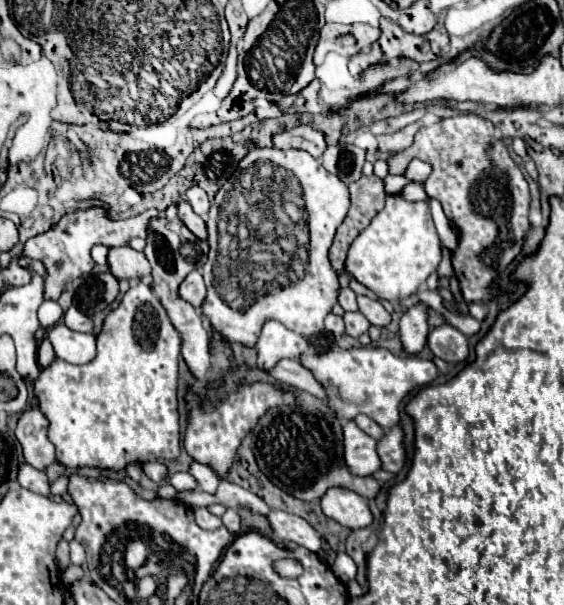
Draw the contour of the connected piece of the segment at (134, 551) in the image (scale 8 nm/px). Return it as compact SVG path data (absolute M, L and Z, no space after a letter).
M134 536L128 546L126 546L126 554L124 554L124 564L130 570L138 570L140 566L144 566L148 556L148 546L144 540L140 540L138 536Z

